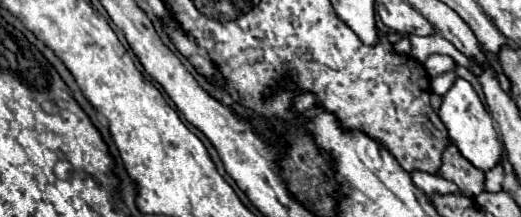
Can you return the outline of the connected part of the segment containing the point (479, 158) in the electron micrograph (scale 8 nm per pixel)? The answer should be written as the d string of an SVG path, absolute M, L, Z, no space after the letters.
M457 77L455 83L453 83L453 87L441 99L443 101L441 101L441 107L439 107L437 115L443 121L443 125L447 127L451 143L477 169L481 169L481 171L493 169L501 161L501 153L503 153L501 141L499 141L499 133L497 133L497 129L493 125L491 115L485 111L479 95L471 87L471 83L465 81L465 79L461 79L461 77Z

